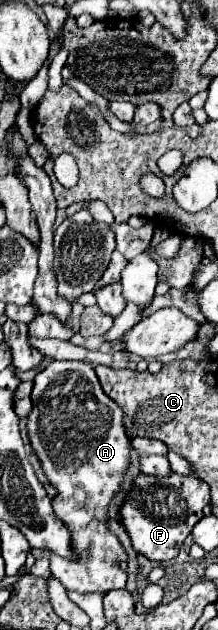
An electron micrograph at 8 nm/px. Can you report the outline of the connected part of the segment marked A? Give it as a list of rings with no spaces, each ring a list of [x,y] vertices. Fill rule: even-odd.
[[[53,360],[43,372],[39,372],[33,380],[33,410],[29,412],[27,432],[33,452],[39,458],[39,464],[49,478],[49,484],[57,490],[57,496],[53,498],[53,510],[55,514],[65,522],[69,528],[69,534],[73,536],[73,552],[77,552],[77,560],[65,560],[65,558],[50,558],[50,569],[53,576],[59,578],[59,582],[67,590],[75,592],[109,592],[115,588],[125,586],[127,574],[127,554],[123,544],[117,540],[117,536],[109,530],[109,518],[107,510],[121,490],[121,484],[125,480],[125,472],[131,466],[131,438],[125,434],[123,428],[123,412],[121,408],[103,392],[95,368],[85,362],[77,360]]]

